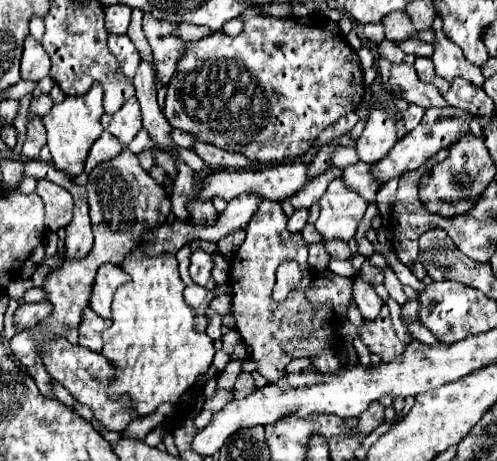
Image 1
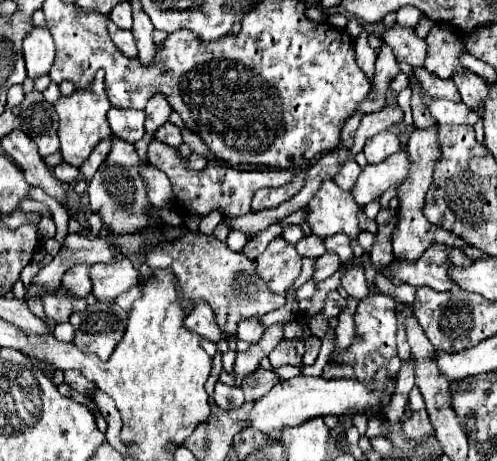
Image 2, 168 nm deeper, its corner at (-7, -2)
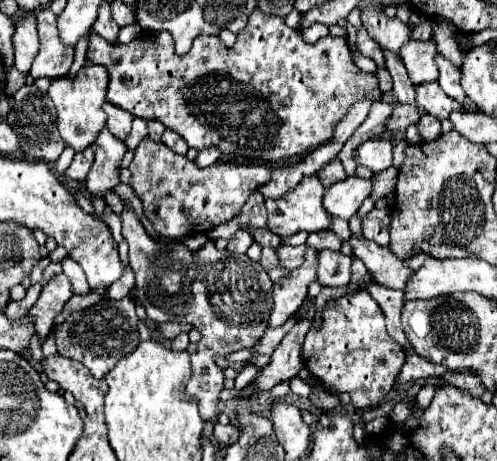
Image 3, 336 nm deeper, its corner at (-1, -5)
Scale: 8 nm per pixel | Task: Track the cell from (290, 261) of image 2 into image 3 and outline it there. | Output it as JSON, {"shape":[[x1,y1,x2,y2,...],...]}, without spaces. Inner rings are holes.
{"shape":[[262,249,262,259,260,259,260,265,270,271,272,267,278,267,278,257,276,257,276,251,274,249]]}

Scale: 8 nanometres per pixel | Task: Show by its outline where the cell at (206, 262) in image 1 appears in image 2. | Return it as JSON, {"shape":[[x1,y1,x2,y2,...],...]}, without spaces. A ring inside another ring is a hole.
{"shape":[[186,232,180,240,164,244,164,246,152,246,146,254,146,264,150,268,168,268,172,262,172,270,180,284,180,294,186,300,192,300,194,304,198,298,204,298,220,324,220,328,228,334,236,332,236,324,244,316,252,314,266,314,270,310,280,308,280,296,264,290,264,282,256,278,256,264,242,252,232,252,224,242,216,240,214,236,204,234,190,234]]}

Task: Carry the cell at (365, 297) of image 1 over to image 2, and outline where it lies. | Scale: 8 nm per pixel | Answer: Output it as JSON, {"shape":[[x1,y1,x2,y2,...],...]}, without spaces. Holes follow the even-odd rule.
{"shape":[[358,266,348,268,348,272,342,276,342,286,344,286,344,290,348,292,348,296,356,298,358,302,370,298,370,288,368,288,368,284,366,284,364,270,358,268]]}

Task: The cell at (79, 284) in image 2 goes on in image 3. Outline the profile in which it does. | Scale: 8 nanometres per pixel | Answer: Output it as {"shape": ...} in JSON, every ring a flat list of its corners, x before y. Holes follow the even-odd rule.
{"shape":[[56,275,42,289,36,305,28,311,28,319,34,323,34,333,44,343,54,327,54,319,60,315,64,303,72,297,72,285,66,275]]}

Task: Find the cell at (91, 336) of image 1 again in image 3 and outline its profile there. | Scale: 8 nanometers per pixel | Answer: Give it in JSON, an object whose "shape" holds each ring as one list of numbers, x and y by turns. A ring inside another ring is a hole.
{"shape":[[128,297,120,301,100,301,88,309,70,313,62,325,54,327,54,335,62,357,80,361,96,379,104,379,104,375,118,363,118,351,122,359,140,343,136,305]]}

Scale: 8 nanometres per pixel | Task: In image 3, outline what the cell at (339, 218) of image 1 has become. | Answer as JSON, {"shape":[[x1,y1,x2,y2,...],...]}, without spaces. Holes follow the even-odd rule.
{"shape":[[304,177,292,191,278,199,264,199,266,215,268,215,268,229,278,237,290,237,298,231,324,231,328,229,332,217,322,209,322,193,324,185,318,181,318,177]]}

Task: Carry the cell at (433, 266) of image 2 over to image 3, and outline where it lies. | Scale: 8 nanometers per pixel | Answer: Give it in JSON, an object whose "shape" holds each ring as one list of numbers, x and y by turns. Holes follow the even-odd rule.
{"shape":[[354,235,350,237,348,243,352,245,354,255,366,263,366,269,374,275,378,283,392,289,402,289,402,285,406,285,406,277,410,277,412,271,406,269,404,261,394,257,390,249,376,245,366,237,354,237]]}

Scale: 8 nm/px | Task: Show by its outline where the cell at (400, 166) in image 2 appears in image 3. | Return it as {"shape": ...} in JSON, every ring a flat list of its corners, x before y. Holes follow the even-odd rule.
{"shape":[[348,177,344,181,338,181,336,185,326,187,322,205,328,215,350,219,362,205,362,201,370,195,372,181,360,179,360,177]]}

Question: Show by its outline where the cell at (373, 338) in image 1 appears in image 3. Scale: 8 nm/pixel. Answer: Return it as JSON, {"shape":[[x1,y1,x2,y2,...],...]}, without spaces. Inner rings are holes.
{"shape":[[360,289,326,303,322,327,310,329,302,343,302,359,314,379,336,393,348,393,356,409,368,409,378,405,392,391,406,355,386,333,378,303]]}

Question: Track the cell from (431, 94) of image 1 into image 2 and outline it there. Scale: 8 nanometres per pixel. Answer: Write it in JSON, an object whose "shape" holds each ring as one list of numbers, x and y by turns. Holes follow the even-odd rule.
{"shape":[[424,94,428,112,436,118,438,124,466,124,474,126,474,122,480,118,476,110,464,106,462,102,450,102,446,98,432,98]]}

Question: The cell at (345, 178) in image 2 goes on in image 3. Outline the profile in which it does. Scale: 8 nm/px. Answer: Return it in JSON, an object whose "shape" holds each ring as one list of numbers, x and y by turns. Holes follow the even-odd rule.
{"shape":[[336,157,336,159,332,159,330,163,326,163,326,165,316,173,316,177,322,181,324,187,328,187,328,185,334,185,334,183,338,183,338,181,344,181,344,179,346,179,346,171,344,171,340,159]]}

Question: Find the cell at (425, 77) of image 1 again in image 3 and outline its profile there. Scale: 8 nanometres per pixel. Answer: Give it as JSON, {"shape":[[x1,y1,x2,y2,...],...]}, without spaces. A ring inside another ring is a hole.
{"shape":[[436,81,416,87,416,103,422,105,422,109,426,113,430,113,432,117,436,117,440,121,448,119,448,115,452,111,462,111,464,109,458,101,446,97,446,93,442,93,442,89]]}

